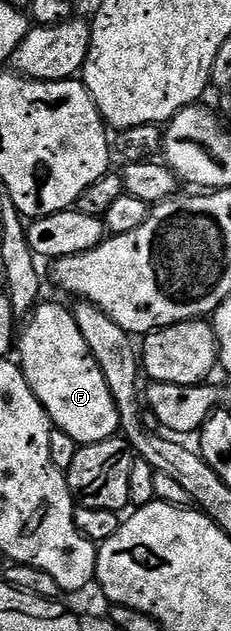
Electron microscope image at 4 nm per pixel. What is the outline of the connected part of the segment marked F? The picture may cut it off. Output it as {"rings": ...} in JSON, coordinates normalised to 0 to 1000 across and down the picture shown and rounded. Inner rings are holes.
{"rings":[[[190,477],[139,491],[108,512],[121,513],[78,525],[78,580],[147,629],[225,662],[229,678],[286,686],[286,693],[320,693],[338,705],[489,694],[519,683],[511,648],[494,629],[476,629],[476,610],[459,610],[459,597],[442,597],[442,585],[407,572],[407,559],[390,559],[390,547],[372,547],[372,534],[355,534],[307,491],[260,480]]]}

